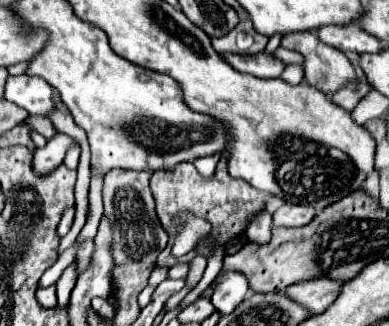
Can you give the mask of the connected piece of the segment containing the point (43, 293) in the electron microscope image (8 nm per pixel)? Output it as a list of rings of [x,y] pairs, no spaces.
[[[48,286],[48,288],[38,288],[36,290],[36,298],[44,308],[56,308],[56,286]]]

